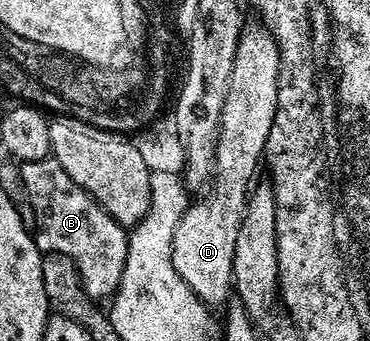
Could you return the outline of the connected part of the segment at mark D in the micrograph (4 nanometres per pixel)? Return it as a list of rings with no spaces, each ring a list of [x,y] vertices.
[[[245,26],[240,33],[238,49],[234,53],[234,69],[230,73],[228,96],[222,105],[222,121],[220,136],[216,142],[216,169],[214,178],[206,193],[197,201],[189,202],[178,221],[178,229],[174,229],[172,242],[172,260],[174,269],[178,269],[178,277],[190,285],[190,289],[198,298],[207,303],[209,308],[227,304],[233,294],[232,266],[234,265],[234,247],[237,240],[239,222],[242,221],[244,204],[249,197],[250,184],[257,174],[256,166],[261,166],[264,158],[264,146],[270,137],[270,129],[276,116],[278,101],[278,73],[280,72],[280,50],[276,39],[267,26]]]

